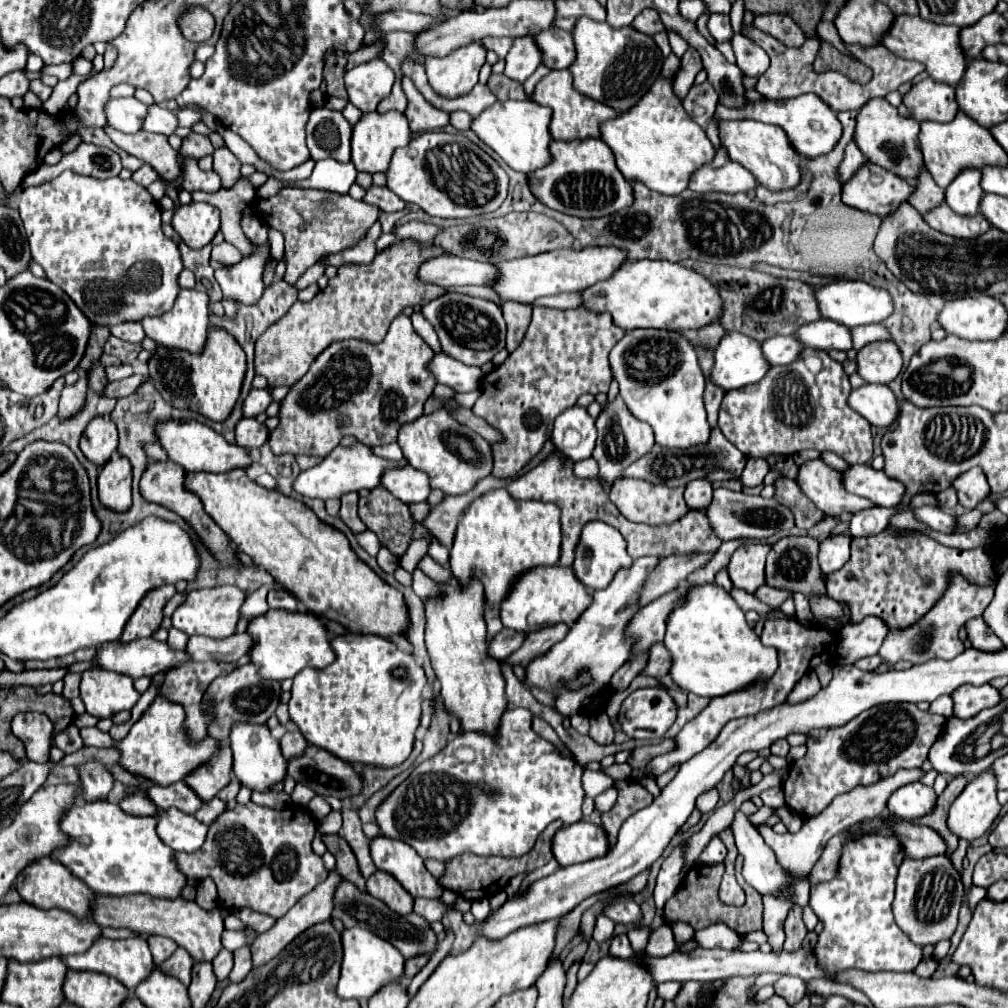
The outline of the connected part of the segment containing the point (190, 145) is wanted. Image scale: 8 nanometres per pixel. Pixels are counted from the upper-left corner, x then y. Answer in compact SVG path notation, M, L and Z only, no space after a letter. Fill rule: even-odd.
M191 132L189 136L183 138L183 144L181 144L179 153L185 156L185 158L197 158L199 160L201 156L213 154L213 146L211 146L211 142L209 142L207 136Z

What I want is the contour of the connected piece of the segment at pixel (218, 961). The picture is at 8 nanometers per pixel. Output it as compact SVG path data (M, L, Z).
M223 950L223 952L219 952L219 956L215 956L215 960L211 964L213 964L213 972L215 972L217 980L227 980L227 976L233 968L233 954L229 950Z

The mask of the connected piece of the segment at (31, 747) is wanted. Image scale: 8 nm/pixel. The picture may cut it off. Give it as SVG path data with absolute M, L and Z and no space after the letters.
M39 712L17 714L11 726L13 726L13 734L25 744L29 760L33 762L49 760L53 722L45 714L39 714Z

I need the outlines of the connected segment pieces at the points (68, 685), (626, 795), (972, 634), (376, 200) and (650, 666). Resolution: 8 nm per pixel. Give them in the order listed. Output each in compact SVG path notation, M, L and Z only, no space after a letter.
M67 674L65 678L65 688L63 688L63 696L77 698L79 696L79 682L81 682L81 674Z
M635 778L619 780L619 782L615 782L615 788L619 790L619 798L617 798L615 806L609 812L601 814L601 826L609 836L609 846L613 846L617 842L617 832L619 832L621 824L631 814L635 814L637 810L647 808L651 804L651 794Z
M981 616L967 620L965 622L965 630L967 630L967 638L969 638L973 648L993 652L995 648L1003 646L1003 642L993 634L993 630L985 624L985 620Z
M371 184L365 198L367 204L373 204L377 208L381 208L383 212L397 212L405 208L405 202L399 200L399 196L395 196L387 186L375 186Z
M659 642L659 644L655 644L655 648L651 648L647 666L641 670L641 676L663 678L669 672L669 666L671 666L671 656L667 656L667 650Z

